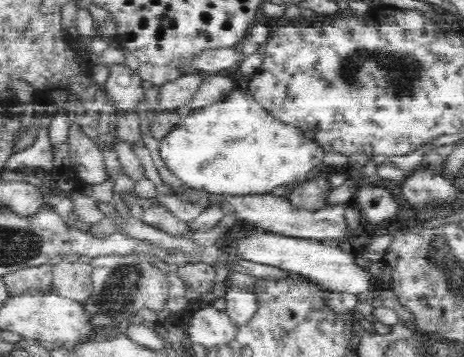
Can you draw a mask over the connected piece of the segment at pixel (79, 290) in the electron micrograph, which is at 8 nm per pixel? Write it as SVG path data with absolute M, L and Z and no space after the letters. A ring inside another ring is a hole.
M63 259L60 263L51 265L52 290L60 298L86 302L92 294L92 273L93 267L86 261L71 263Z

